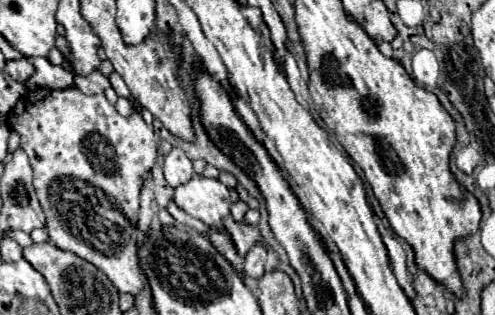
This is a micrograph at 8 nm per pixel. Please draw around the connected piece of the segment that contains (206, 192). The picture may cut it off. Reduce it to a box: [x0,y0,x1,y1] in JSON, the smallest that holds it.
[174,176,232,226]

